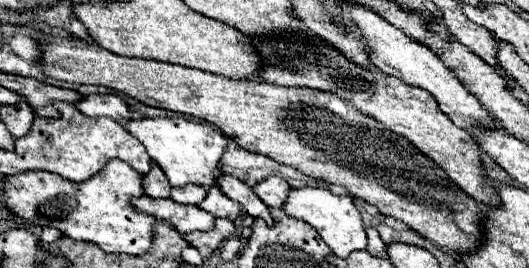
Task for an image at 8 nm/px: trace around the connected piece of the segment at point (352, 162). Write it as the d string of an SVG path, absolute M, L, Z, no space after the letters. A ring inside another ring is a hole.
M40 36L40 66L44 74L56 80L66 80L74 84L96 84L128 94L148 106L166 108L182 112L218 126L226 136L234 138L238 146L248 152L268 156L280 164L288 164L316 180L326 184L344 186L350 196L356 196L368 204L374 204L382 214L402 220L410 230L420 232L424 238L448 248L450 252L470 252L480 242L480 222L484 220L484 208L474 202L466 192L462 192L442 168L420 154L406 138L386 130L374 118L364 116L358 108L332 92L312 90L312 88L284 88L258 80L236 80L218 74L208 74L204 70L192 70L184 66L172 66L166 62L152 62L144 58L124 58L100 48L94 42L80 38L58 38Z

